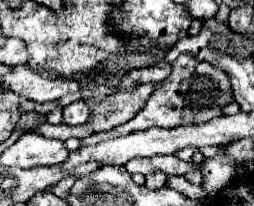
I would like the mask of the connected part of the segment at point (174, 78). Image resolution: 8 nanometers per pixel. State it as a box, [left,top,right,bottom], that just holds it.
[81,55,233,145]

